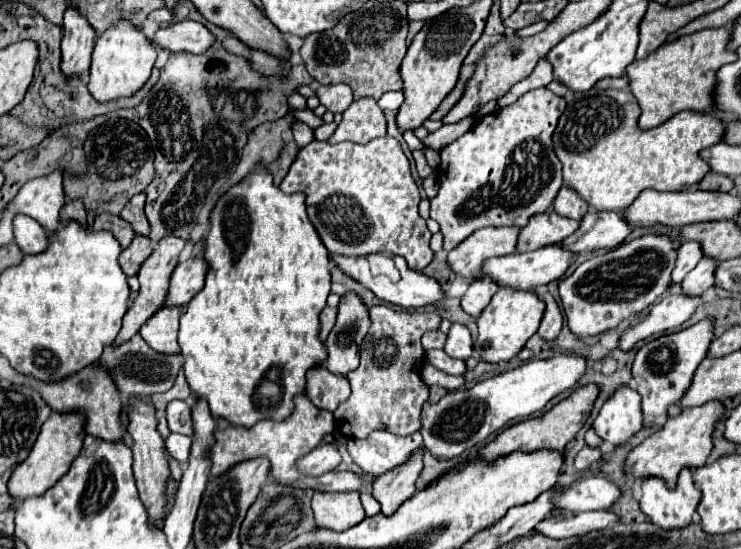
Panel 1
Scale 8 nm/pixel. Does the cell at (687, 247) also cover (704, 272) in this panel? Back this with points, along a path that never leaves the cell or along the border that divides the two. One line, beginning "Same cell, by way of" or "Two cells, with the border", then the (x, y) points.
Two cells, with the border (681, 284), (684, 281), (684, 278), (692, 270), (694, 270), (694, 268), (696, 268), (698, 262), (700, 262), (703, 256)

